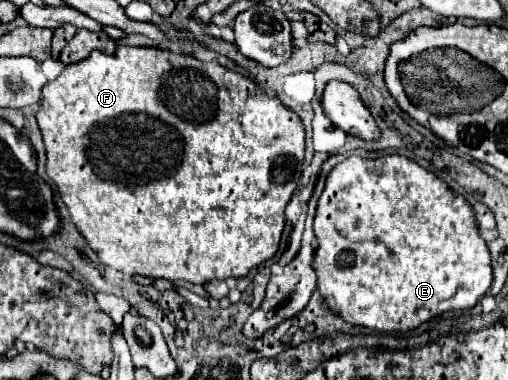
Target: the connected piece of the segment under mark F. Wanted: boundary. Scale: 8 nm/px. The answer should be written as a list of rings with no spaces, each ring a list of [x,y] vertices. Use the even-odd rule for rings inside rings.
[[[119,45],[113,55],[93,51],[87,59],[65,67],[55,81],[49,81],[41,93],[37,123],[47,151],[47,165],[45,165],[47,175],[55,181],[59,195],[67,205],[77,231],[85,237],[85,241],[97,253],[103,265],[123,271],[127,275],[205,283],[215,277],[217,279],[245,277],[253,267],[259,267],[267,259],[273,259],[273,255],[277,253],[285,225],[283,213],[301,179],[301,167],[305,157],[305,125],[291,107],[281,103],[277,97],[269,97],[257,83],[253,83],[245,75],[225,69],[219,63],[199,61],[191,55],[179,55],[157,47]],[[179,139],[181,139],[181,155],[177,157]]]

